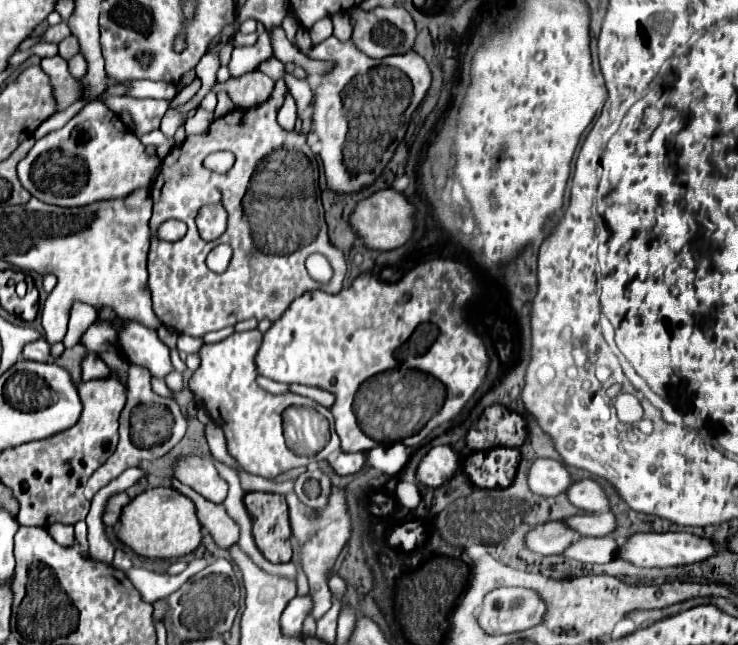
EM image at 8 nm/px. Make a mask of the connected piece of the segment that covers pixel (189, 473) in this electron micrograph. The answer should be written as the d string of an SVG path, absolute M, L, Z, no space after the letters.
M179 456L173 462L173 476L213 504L221 504L227 498L229 486L223 478L219 478L213 462L207 458Z

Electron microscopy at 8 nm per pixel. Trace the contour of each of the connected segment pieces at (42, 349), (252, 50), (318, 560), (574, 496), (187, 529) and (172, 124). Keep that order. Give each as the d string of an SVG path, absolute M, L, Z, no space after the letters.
M39 338L39 340L35 340L35 342L31 342L31 344L27 344L27 346L23 348L23 358L47 362L47 358L49 358L49 348L51 348L51 346L45 342L45 338Z
M265 32L257 38L255 44L233 48L229 72L231 72L231 76L243 76L247 72L257 70L257 64L271 56L273 56L273 50L271 50L271 42L269 42L269 32Z
M333 492L329 496L329 504L321 512L313 512L295 494L287 494L287 504L289 504L291 536L293 536L293 558L297 558L299 566L303 568L309 580L309 596L315 604L311 614L315 620L319 620L331 608L331 592L327 588L327 580L331 576L337 556L341 554L351 534L351 520L347 514L345 492Z
M595 480L573 482L567 490L567 498L573 506L577 506L583 512L607 512L609 510L609 500L603 488Z
M151 488L135 496L123 508L117 538L139 556L171 560L193 552L203 538L203 530L199 526L195 506L187 496L173 488Z
M169 110L167 116L165 116L163 122L161 122L161 132L163 132L167 138L173 138L177 126L179 126L185 118L187 118L187 114L175 114L173 110Z

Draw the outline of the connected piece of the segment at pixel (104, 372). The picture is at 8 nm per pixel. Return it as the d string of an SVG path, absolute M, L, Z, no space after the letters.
M87 354L87 358L83 360L83 380L93 380L93 378L105 378L111 374L111 370L107 368L107 364L103 364L101 358L97 358L95 354Z

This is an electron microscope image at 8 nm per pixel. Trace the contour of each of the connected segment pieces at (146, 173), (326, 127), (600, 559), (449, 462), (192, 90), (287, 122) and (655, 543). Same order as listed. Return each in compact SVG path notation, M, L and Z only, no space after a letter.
M89 102L85 104L63 128L49 132L29 150L29 154L17 164L17 174L21 184L41 202L55 204L55 206L85 206L97 200L113 200L127 196L137 188L149 188L151 182L157 178L161 168L161 160L157 156L149 156L145 146L139 138L123 124L123 120L113 114L103 102Z
M299 28L297 32L297 44L299 50L303 50L303 54L307 54L309 58L337 62L335 70L325 74L323 82L315 90L313 124L315 134L323 144L321 160L329 188L337 192L359 190L363 186L363 176L351 174L347 166L367 164L369 170L361 170L367 184L371 184L379 176L379 172L391 160L397 144L403 140L411 114L417 110L431 86L429 66L413 50L407 54L373 60L361 54L351 42L339 42L335 36L313 46L309 32L303 28Z
M613 536L581 538L575 544L569 544L563 556L579 560L583 564L605 564L617 558L617 540Z
M437 446L437 448L431 448L423 456L415 474L423 486L439 488L443 482L447 482L455 474L457 468L459 468L459 458L453 452L453 448L451 446Z
M195 78L195 80L186 86L181 92L174 98L171 102L170 108L176 108L179 105L185 104L189 101L200 89L201 80L199 78Z
M287 92L287 96L285 96L285 102L283 102L281 110L279 110L277 120L279 120L279 124L281 124L285 130L293 130L293 128L295 128L295 120L297 120L297 102L295 102L295 98L293 98L289 92Z
M637 532L627 536L619 544L619 558L625 562L631 562L639 568L669 568L669 566L683 566L693 564L699 560L709 558L715 552L715 546L699 536L687 534L687 532Z

